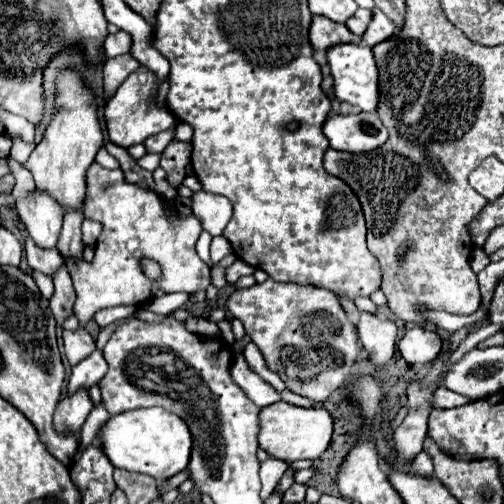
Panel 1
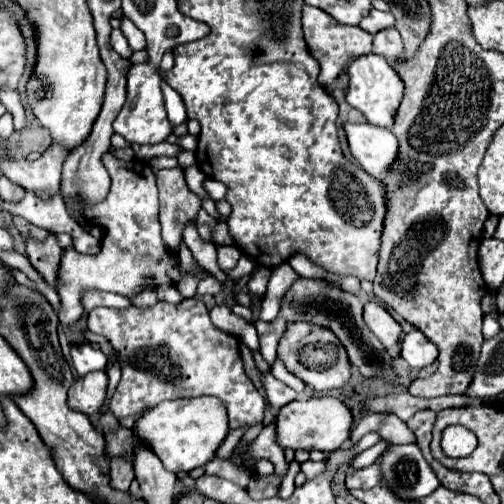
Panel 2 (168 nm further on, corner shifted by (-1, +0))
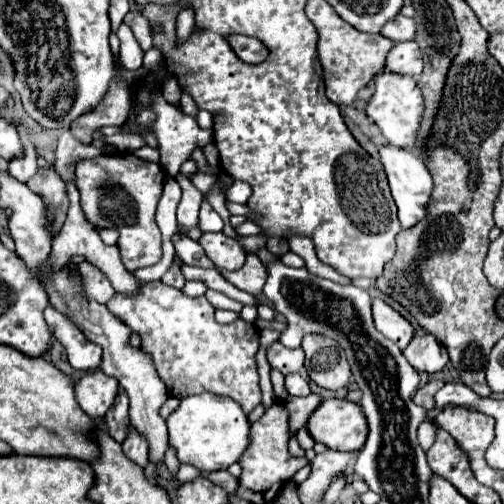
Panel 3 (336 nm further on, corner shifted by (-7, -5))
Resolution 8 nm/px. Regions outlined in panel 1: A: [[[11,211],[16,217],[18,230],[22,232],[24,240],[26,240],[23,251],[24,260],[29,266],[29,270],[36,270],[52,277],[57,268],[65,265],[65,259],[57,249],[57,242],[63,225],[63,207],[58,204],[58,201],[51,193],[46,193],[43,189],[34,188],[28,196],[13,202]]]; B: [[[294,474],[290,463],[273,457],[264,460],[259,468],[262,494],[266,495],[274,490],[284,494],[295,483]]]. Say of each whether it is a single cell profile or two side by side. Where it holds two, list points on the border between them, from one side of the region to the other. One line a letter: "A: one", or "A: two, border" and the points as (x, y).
A: two, border (13, 203), (31, 238), (42, 247), (56, 247)
B: two, border (289, 463), (281, 476), (274, 489)

